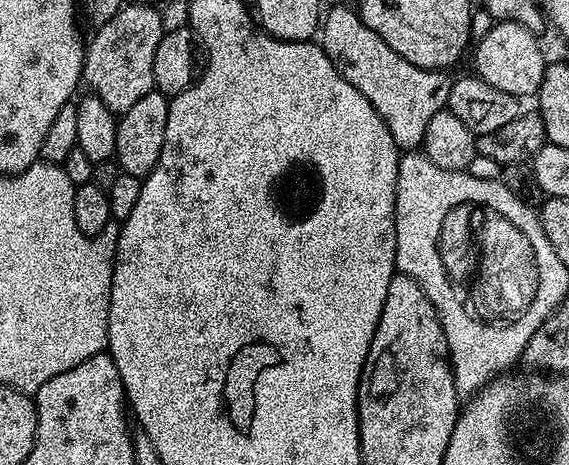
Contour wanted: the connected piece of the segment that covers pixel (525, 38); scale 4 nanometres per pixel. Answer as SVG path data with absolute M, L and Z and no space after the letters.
M497 22L481 38L477 46L476 77L482 78L491 88L507 92L518 100L532 99L543 84L547 57L537 43L538 35L517 22Z

